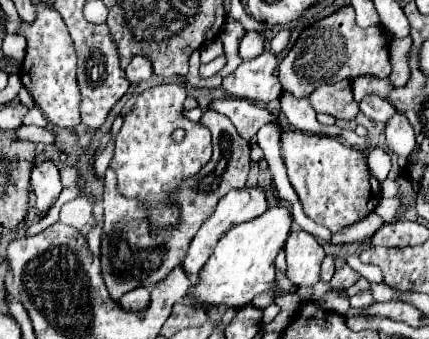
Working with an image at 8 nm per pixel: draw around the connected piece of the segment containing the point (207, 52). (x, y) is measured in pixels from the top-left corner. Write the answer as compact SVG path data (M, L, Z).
M213 39L213 41L205 43L205 47L201 47L199 51L201 51L201 63L209 63L211 59L223 55L223 43L221 43L221 39Z

